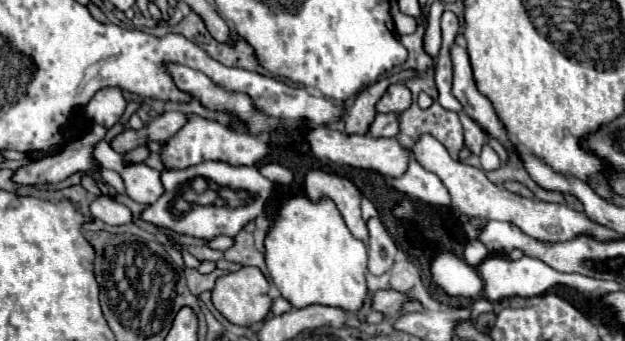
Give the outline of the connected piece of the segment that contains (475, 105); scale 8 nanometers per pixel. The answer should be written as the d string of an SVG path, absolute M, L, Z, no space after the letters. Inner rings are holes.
M454 44L450 54L452 54L452 60L454 60L452 94L464 106L464 112L480 126L480 130L486 136L496 138L506 148L510 162L520 164L520 156L516 152L516 146L510 140L504 124L498 120L492 102L476 88L476 82L474 82L474 76L472 76L472 66L470 66L466 50L462 46Z

